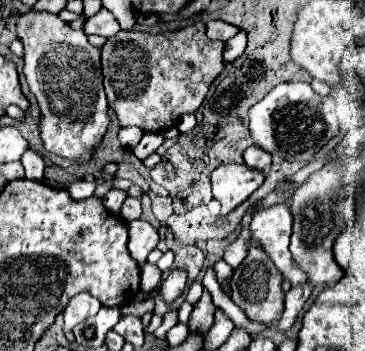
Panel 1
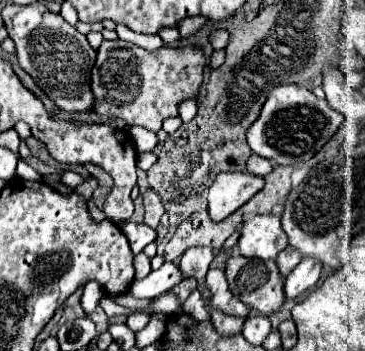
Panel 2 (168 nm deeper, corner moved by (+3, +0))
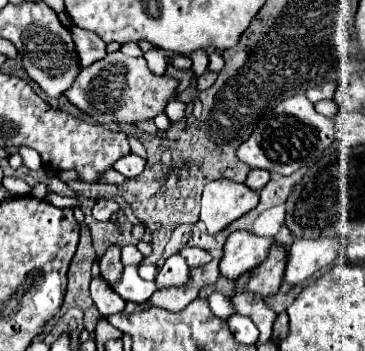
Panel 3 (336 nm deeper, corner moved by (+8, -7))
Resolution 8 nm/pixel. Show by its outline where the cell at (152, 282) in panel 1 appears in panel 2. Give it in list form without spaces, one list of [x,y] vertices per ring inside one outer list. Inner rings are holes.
[[[139,253],[135,257],[135,277],[137,279],[143,279],[151,273],[151,259],[145,255],[145,253]]]

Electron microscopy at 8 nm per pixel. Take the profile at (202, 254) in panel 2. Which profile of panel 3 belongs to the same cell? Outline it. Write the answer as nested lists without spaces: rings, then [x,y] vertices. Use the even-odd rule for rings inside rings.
[[[184,248],[180,254],[186,258],[188,266],[192,266],[192,268],[194,266],[204,266],[212,260],[212,254],[208,250],[202,250],[202,248]]]

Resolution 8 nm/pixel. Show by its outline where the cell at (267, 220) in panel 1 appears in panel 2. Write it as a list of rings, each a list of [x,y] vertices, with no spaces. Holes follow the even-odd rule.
[[[255,215],[241,227],[239,253],[243,257],[275,259],[287,247],[279,215]]]

